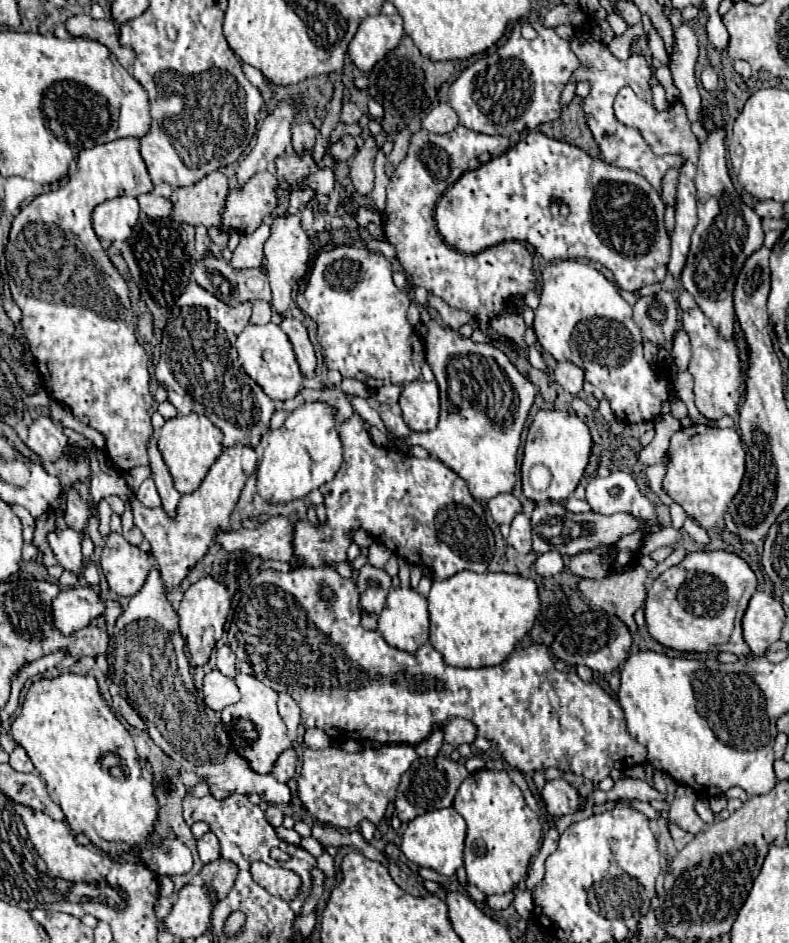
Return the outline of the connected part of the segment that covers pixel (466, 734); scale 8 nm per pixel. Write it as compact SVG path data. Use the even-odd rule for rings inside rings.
M461 717L447 721L443 731L445 731L445 741L453 747L459 747L463 743L471 745L475 741L475 725L471 725L471 721Z

